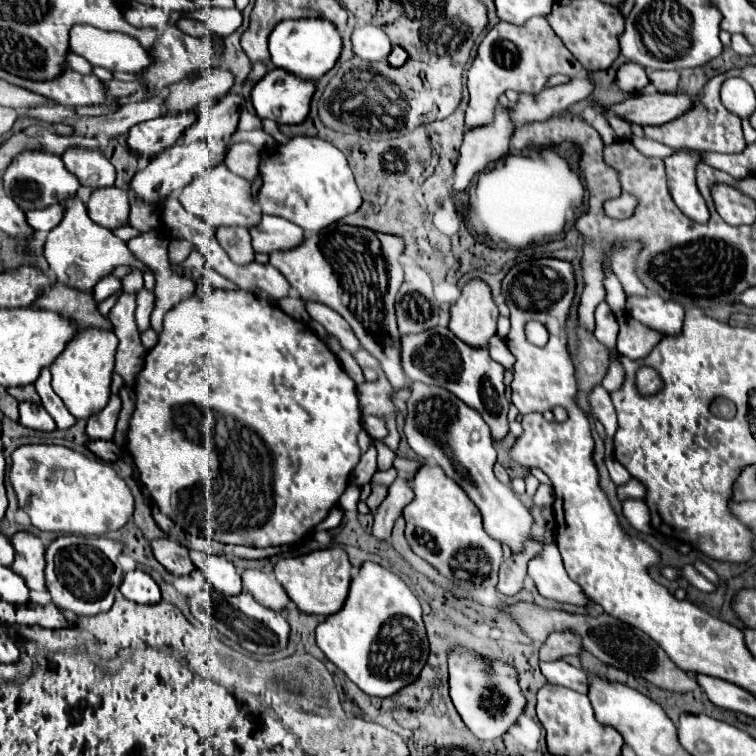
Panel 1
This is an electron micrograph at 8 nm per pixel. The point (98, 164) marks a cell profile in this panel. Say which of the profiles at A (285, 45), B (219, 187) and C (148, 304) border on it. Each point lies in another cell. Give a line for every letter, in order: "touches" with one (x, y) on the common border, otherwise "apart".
A: apart
B: apart
C: apart

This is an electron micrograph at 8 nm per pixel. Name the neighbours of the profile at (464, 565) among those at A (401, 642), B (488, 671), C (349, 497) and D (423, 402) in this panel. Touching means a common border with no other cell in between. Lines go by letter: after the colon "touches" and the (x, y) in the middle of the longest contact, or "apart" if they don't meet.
A: apart
B: apart
C: apart
D: touches (468, 497)

